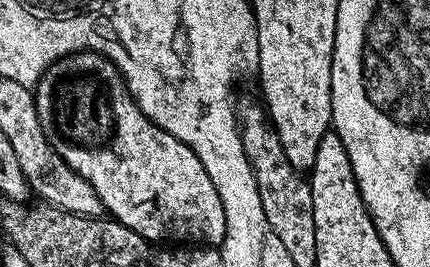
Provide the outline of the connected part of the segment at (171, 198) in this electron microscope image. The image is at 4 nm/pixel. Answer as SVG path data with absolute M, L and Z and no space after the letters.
M77 53L73 59L60 57L48 71L41 77L41 82L36 85L35 100L39 123L43 127L46 141L55 147L55 151L91 187L95 187L95 195L99 195L101 208L112 220L120 225L131 227L146 242L169 241L165 243L196 243L201 247L220 246L225 237L225 216L223 203L219 199L219 191L215 191L215 183L211 183L211 175L203 171L203 163L199 163L199 155L187 147L175 135L163 131L151 119L146 121L83 121L95 119L89 117L91 101L97 101L97 83L93 87L95 71L87 73L81 67L75 67Z

